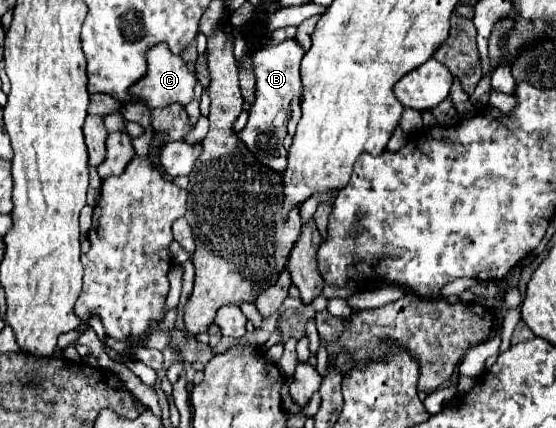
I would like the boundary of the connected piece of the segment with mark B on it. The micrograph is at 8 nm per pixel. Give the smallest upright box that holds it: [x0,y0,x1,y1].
[236,41,304,171]

